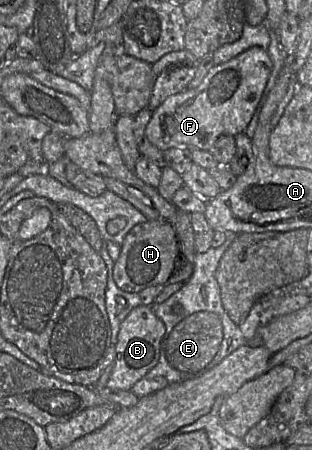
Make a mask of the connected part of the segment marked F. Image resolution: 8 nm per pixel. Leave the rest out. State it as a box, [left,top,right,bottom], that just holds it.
[145,47,273,152]

